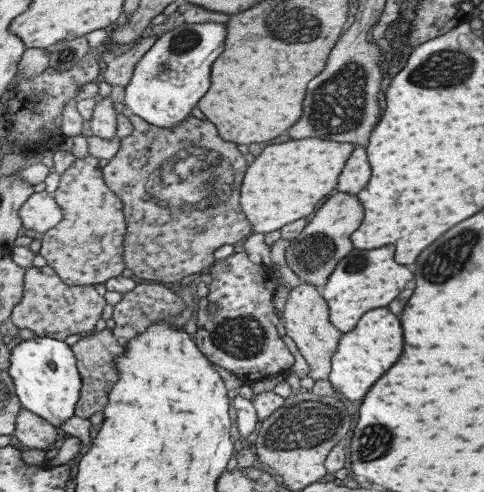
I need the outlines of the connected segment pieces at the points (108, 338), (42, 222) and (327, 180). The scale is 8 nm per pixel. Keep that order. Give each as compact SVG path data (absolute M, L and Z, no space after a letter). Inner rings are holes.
M110 329L100 332L91 332L82 335L82 338L75 344L70 345L73 355L77 360L82 388L80 398L75 406L74 416L89 419L92 414L100 412L107 403L107 396L114 383L118 382L118 369L115 368L115 358L120 356L125 348L116 340Z
M34 191L19 208L18 214L24 228L36 230L41 235L53 229L63 217L62 209L47 191Z
M302 138L270 144L246 170L240 204L252 232L267 233L312 214L318 204L336 188L338 176L354 146L347 142Z

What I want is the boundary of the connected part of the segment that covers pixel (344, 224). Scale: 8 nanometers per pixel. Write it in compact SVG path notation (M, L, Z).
M334 194L326 200L296 238L292 246L286 247L286 264L301 281L323 287L332 275L334 266L353 250L350 235L362 222L362 206L354 194Z

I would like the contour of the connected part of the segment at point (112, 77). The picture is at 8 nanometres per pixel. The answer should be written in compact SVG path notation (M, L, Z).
M158 35L142 37L125 53L117 53L117 57L112 62L108 62L108 68L106 67L103 76L105 81L110 85L117 84L125 88L133 75L136 63L158 38Z

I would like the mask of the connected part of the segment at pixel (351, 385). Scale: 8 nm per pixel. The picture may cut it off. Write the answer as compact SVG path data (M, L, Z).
M376 308L366 312L354 330L343 333L336 352L331 358L329 381L339 394L348 400L362 400L370 386L390 368L402 354L402 326L400 320L388 308Z

